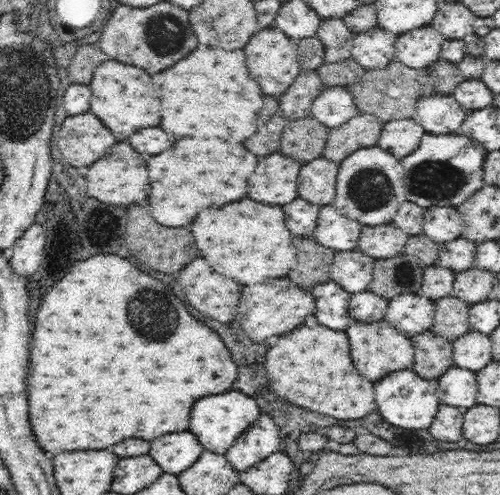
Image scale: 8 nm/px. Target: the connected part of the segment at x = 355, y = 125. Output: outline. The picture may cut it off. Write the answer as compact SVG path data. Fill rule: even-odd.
M372 111L359 112L341 126L331 128L322 156L340 163L361 148L376 146L383 126Z

